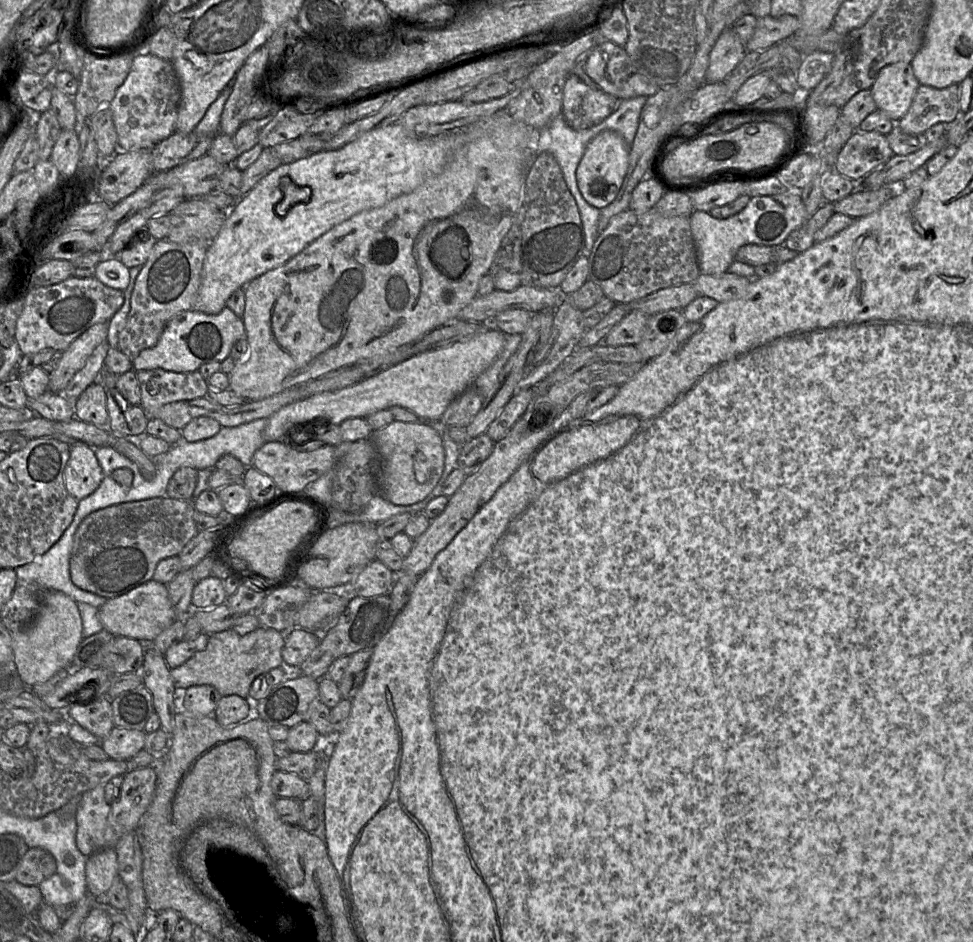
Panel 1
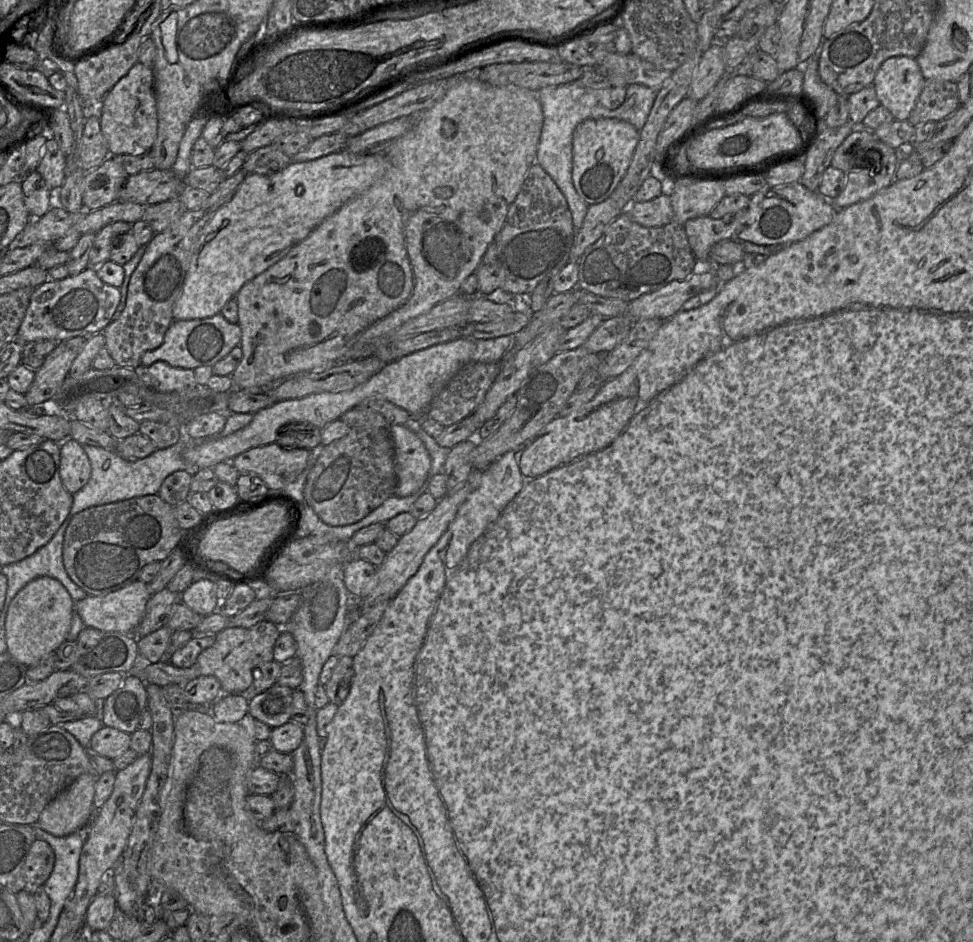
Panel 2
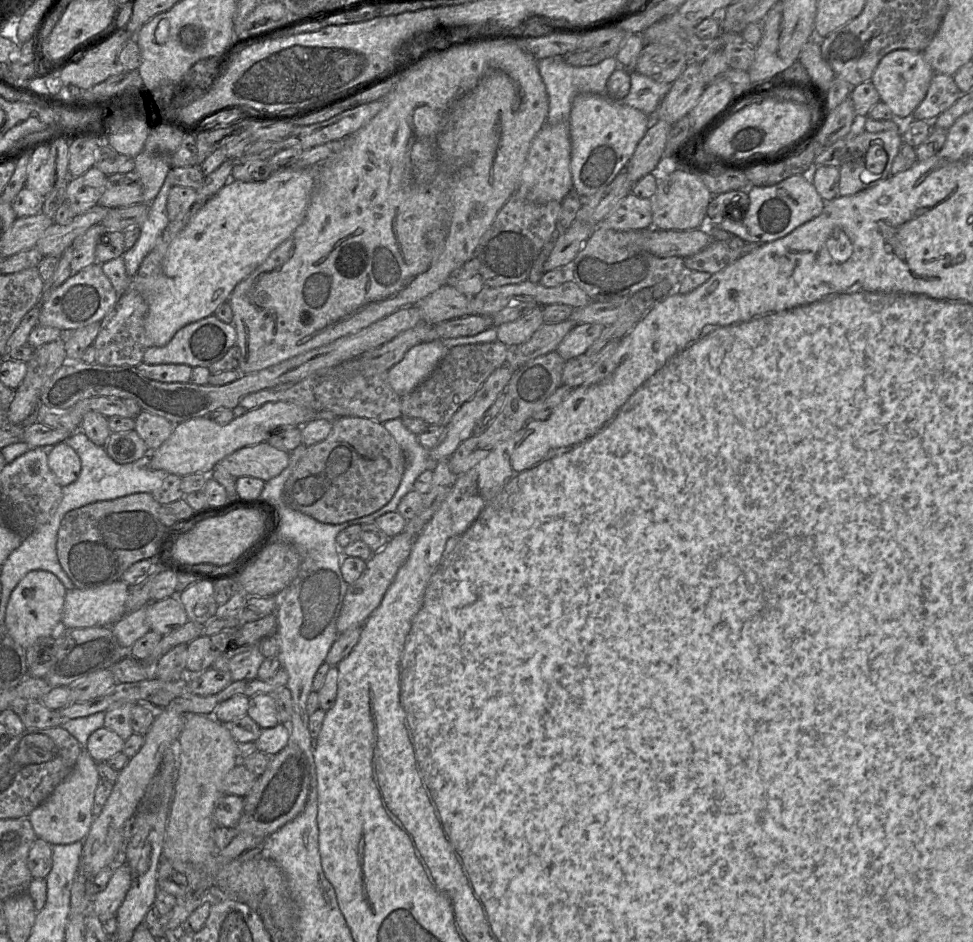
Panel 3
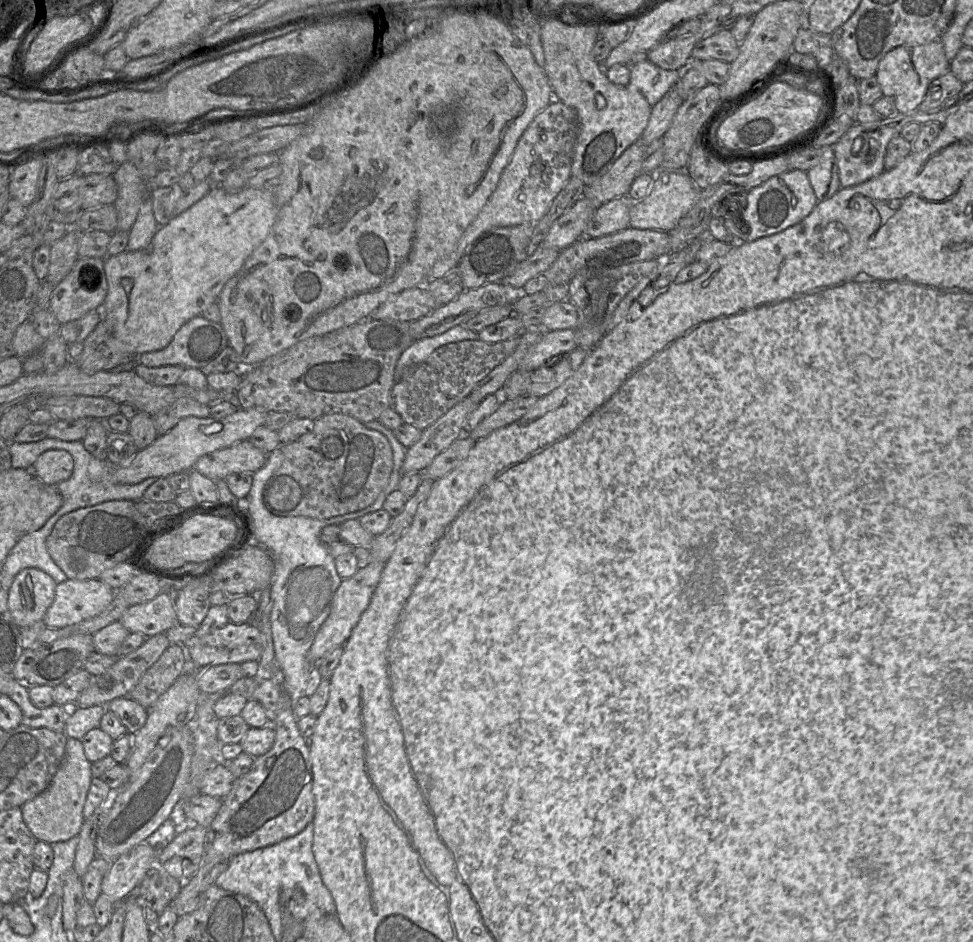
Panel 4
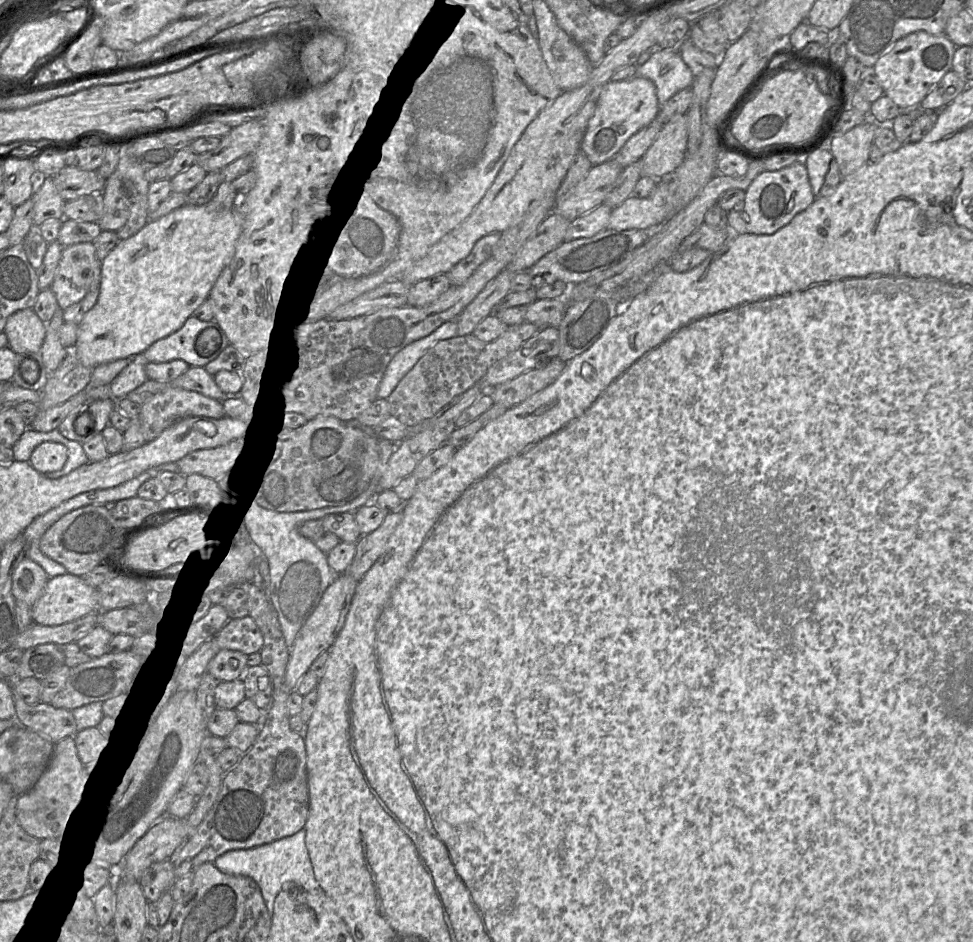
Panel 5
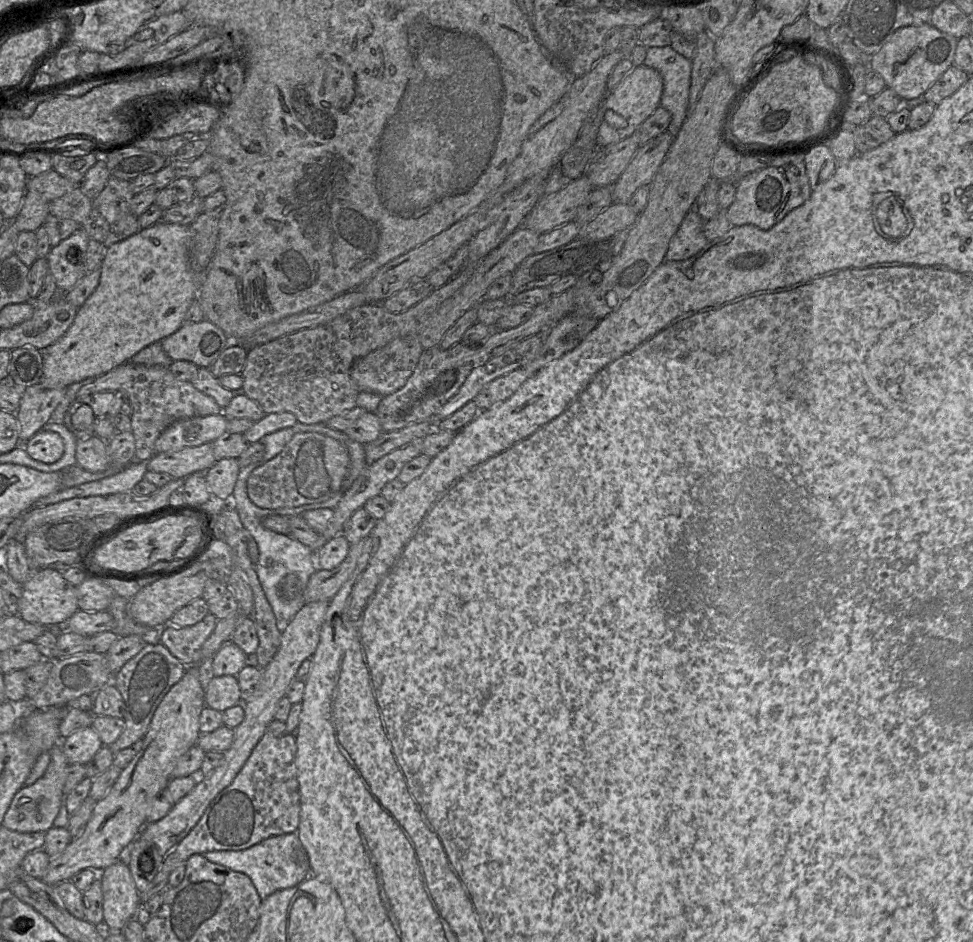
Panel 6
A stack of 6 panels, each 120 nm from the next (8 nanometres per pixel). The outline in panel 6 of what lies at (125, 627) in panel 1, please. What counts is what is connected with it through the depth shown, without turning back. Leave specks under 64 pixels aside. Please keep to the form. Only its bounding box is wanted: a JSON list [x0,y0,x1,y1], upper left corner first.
[19,567,79,628]

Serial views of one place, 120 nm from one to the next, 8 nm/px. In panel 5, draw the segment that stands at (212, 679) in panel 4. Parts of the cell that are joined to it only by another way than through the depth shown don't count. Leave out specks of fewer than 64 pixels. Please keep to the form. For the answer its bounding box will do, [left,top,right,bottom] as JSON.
[207,650,249,682]

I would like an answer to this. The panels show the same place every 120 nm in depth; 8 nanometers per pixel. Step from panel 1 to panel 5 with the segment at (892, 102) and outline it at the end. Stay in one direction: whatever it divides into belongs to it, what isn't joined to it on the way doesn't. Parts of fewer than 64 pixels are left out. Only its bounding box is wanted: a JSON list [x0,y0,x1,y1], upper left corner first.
[872,31,956,111]

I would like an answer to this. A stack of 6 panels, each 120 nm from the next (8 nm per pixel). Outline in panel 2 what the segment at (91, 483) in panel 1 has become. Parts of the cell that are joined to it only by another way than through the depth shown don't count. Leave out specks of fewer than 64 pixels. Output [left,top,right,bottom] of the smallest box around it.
[60,438,91,494]

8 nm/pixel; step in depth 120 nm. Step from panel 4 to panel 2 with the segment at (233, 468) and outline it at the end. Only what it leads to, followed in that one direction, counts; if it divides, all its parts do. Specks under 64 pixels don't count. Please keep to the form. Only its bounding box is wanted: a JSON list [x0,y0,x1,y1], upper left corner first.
[230,443,311,491]

